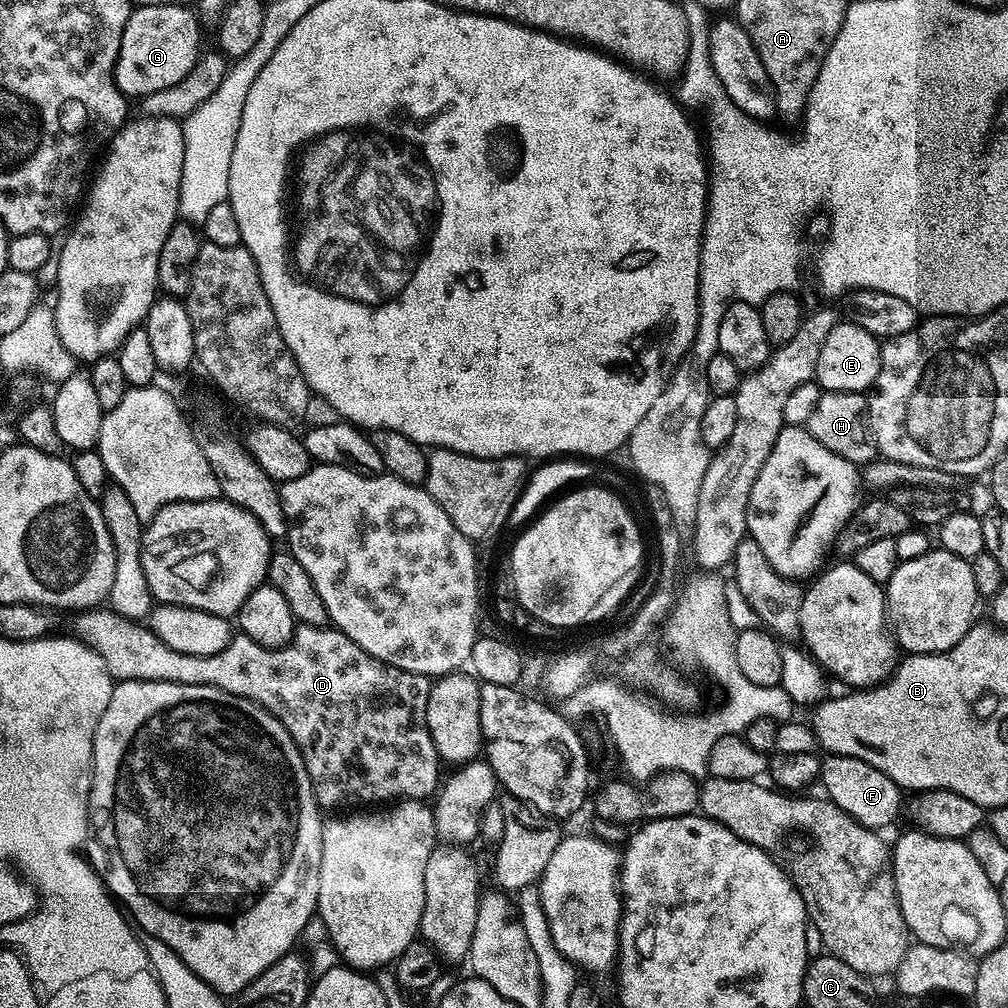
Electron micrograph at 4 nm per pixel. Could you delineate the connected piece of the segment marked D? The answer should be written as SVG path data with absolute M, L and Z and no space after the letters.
M108 606L81 611L79 616L79 639L90 645L102 662L106 662L106 670L113 681L165 680L186 686L214 686L218 690L252 700L264 707L271 716L278 718L302 754L316 803L321 809L356 810L361 806L384 806L401 800L427 801L437 791L438 757L426 726L426 706L432 690L429 677L382 663L378 658L366 654L366 650L346 638L346 634L339 632L335 626L316 627L301 623L284 648L258 646L258 642L249 636L236 634L226 650L199 656L170 650L166 642L152 633L151 627L144 625L143 628L140 625L143 623L119 616Z

